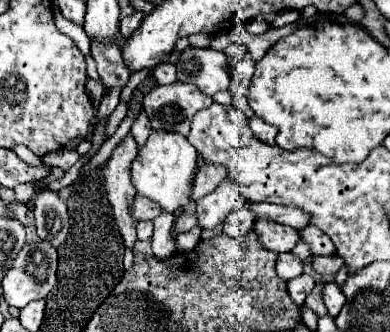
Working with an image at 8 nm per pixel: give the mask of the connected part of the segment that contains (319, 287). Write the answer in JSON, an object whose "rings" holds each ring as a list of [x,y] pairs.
{"rings":[[[321,279],[321,281],[317,281],[315,287],[311,289],[311,293],[309,293],[307,299],[305,299],[307,307],[311,307],[317,315],[327,315],[327,309],[325,309],[325,305],[323,305],[323,287],[325,287],[327,283],[331,283],[331,279]]]}

